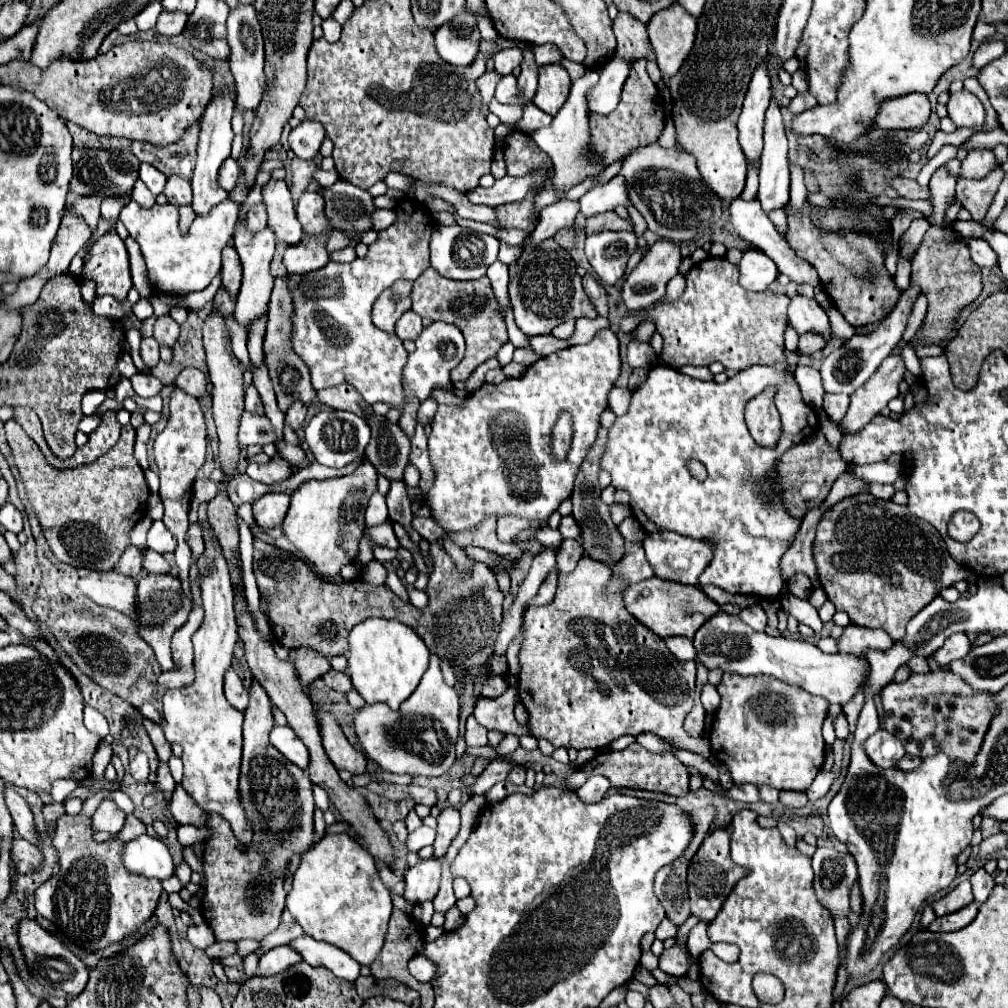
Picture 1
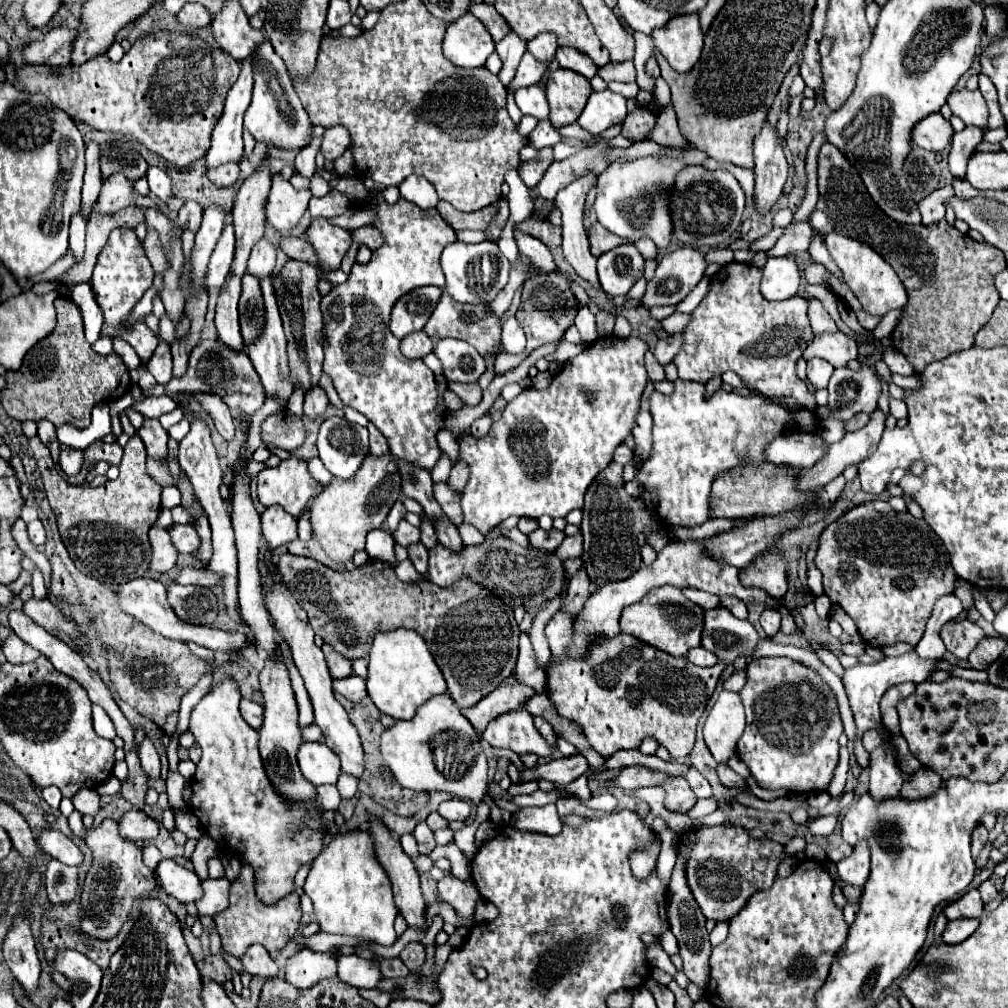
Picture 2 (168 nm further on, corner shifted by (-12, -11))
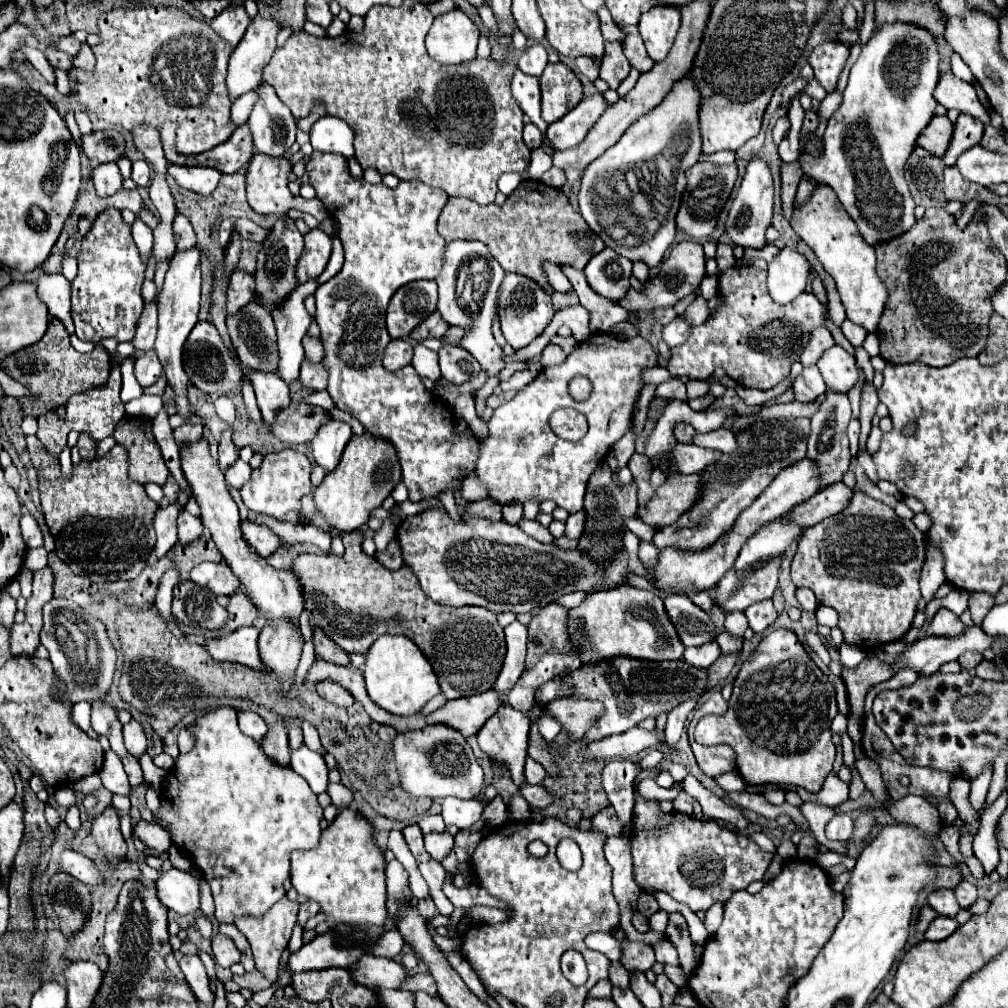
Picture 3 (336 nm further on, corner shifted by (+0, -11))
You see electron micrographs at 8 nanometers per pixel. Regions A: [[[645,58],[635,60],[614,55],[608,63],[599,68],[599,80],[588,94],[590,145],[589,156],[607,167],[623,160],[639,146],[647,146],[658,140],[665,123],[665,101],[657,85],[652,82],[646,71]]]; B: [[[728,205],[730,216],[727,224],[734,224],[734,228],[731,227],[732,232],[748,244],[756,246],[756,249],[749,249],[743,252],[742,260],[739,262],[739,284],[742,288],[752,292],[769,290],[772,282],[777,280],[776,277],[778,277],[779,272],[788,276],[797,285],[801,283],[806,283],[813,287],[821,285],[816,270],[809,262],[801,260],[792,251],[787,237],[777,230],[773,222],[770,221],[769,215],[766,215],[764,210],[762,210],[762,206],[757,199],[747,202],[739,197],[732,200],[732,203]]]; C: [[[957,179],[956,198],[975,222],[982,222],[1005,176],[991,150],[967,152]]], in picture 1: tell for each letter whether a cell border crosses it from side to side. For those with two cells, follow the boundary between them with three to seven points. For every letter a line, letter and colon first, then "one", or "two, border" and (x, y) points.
A: two, border (634, 60), (631, 63), (629, 74), (623, 83), (617, 105), (607, 114), (589, 113)
B: two, border (756, 249), (760, 249), (775, 264), (778, 272)
C: two, border (998, 166), (979, 178), (960, 177)

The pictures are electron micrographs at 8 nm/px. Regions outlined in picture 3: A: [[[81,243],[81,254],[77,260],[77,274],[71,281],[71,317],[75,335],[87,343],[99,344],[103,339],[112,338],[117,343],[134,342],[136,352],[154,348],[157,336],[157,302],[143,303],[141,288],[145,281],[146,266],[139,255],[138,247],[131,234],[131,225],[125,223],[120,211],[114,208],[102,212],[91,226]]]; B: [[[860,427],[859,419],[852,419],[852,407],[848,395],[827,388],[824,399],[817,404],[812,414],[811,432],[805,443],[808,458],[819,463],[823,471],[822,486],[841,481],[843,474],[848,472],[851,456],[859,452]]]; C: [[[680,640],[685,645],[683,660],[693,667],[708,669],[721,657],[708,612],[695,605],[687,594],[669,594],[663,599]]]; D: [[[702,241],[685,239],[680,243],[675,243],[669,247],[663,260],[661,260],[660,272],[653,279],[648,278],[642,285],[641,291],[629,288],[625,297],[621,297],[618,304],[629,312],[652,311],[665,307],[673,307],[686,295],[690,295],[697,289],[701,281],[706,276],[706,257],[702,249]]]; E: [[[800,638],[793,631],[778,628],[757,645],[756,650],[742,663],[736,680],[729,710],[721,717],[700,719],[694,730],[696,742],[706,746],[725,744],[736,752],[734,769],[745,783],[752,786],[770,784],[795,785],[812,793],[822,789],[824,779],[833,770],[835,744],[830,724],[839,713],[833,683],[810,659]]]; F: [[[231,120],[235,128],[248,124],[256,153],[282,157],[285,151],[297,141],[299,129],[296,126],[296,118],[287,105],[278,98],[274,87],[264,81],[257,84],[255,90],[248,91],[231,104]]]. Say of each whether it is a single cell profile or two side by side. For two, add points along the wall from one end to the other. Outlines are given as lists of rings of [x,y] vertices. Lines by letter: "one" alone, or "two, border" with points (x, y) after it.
A: two, border (144, 303), (136, 323), (134, 341)
B: two, border (852, 419), (846, 425), (846, 436), (851, 455)
C: two, border (715, 641), (702, 646), (685, 648)
D: one
E: one
F: two, border (255, 90), (256, 99), (248, 112), (247, 123)

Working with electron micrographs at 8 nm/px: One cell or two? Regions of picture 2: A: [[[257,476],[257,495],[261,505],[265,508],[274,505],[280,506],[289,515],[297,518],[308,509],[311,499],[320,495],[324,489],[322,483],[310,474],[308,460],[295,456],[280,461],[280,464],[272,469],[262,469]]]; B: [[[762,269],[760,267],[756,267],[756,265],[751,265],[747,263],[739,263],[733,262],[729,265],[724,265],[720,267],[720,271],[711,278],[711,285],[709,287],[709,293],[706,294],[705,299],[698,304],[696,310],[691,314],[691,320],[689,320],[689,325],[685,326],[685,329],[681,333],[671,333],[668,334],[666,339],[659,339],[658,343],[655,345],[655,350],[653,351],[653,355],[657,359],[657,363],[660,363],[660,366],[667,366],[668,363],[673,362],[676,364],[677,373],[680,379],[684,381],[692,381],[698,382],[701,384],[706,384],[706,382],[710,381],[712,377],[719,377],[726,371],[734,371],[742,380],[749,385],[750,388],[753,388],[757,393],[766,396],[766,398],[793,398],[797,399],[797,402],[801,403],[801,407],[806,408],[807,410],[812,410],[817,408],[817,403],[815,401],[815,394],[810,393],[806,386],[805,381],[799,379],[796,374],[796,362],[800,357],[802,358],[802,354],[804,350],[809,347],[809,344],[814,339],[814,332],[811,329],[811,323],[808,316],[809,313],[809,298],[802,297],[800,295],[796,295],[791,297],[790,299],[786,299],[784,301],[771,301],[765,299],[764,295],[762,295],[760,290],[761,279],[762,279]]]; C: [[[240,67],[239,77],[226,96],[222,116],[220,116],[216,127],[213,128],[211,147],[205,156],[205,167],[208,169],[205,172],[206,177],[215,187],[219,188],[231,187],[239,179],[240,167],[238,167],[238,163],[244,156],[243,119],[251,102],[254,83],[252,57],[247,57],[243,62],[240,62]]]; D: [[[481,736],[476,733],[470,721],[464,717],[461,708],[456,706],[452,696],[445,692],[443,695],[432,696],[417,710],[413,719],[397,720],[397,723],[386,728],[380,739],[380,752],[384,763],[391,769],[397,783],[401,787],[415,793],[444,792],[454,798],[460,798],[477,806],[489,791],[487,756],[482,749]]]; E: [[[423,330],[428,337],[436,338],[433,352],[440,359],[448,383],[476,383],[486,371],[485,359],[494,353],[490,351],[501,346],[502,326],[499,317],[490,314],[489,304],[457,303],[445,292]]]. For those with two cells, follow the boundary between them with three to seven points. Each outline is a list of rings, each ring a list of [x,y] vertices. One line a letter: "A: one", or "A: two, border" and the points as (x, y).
A: one
B: two, border (683, 332), (683, 342), (673, 357), (673, 361)
C: two, border (237, 163), (226, 162), (208, 169)
D: one
E: two, border (436, 339), (448, 336), (460, 338), (471, 344), (485, 358)

